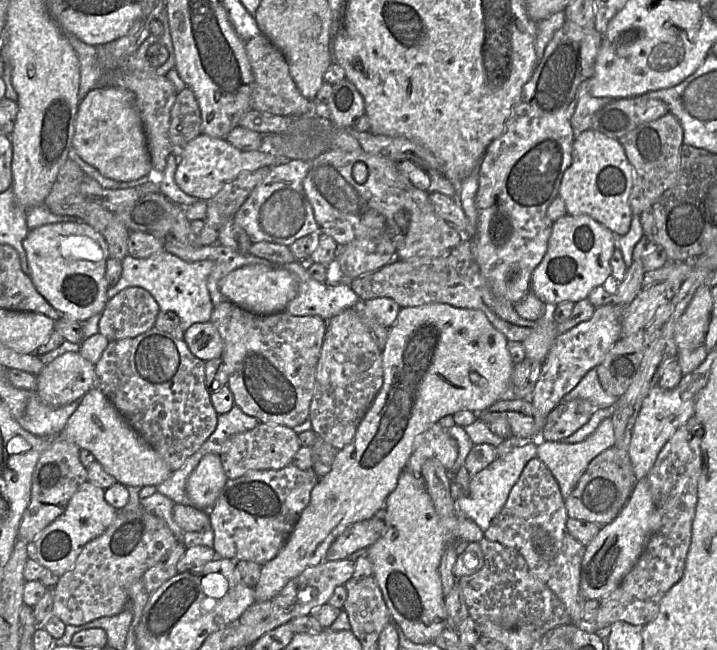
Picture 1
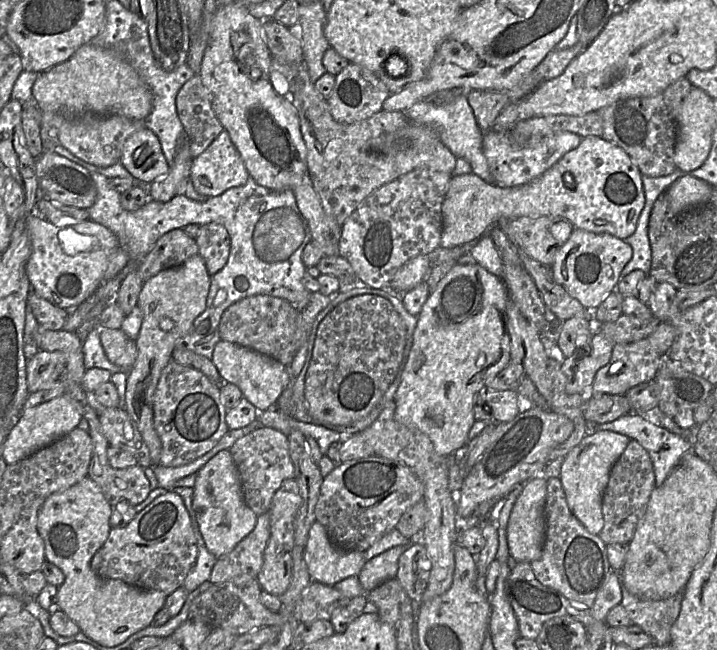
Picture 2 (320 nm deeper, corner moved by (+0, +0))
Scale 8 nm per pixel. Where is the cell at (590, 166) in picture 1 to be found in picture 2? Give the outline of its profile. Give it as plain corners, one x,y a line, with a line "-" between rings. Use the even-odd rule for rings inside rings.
588,136
582,138
576,148
563,155
541,176
523,185
500,187
484,181
474,173
452,174
442,203
442,233
439,246
453,248
476,240
499,222
519,217
541,216
561,218
574,228
593,233
607,233
625,240
635,232
644,204
642,175
628,154
602,137

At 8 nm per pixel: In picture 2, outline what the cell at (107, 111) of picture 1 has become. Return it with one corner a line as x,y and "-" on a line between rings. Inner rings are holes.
147,127
136,131
125,141
120,163
141,184
151,184
170,169
159,139

